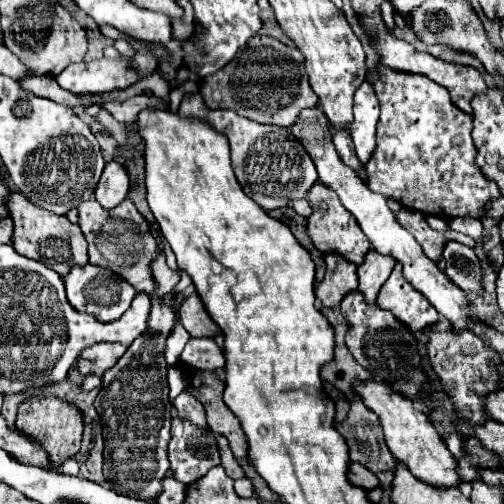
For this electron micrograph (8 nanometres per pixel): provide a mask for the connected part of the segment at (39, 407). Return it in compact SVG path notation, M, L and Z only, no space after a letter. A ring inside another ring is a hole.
M27 397L19 405L15 425L19 427L19 431L35 437L35 441L49 453L49 459L51 459L53 467L61 467L63 461L73 457L81 447L83 415L75 405L65 403L63 399L57 399L57 397L33 397L31 399L31 397ZM43 433L47 433L47 439L45 439Z

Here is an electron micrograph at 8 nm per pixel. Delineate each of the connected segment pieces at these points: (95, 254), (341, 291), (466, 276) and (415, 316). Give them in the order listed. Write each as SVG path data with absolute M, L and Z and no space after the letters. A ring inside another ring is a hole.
M95 199L83 201L79 205L79 227L89 243L89 263L95 263L99 267L107 267L121 275L127 283L131 283L141 293L153 291L153 279L151 279L151 259L155 259L155 239L151 239L149 223L145 217L137 211L131 199L125 199L119 207L111 211L103 211Z
M325 255L327 273L325 279L317 285L315 297L321 301L323 307L335 309L343 301L345 295L357 289L357 275L355 265L339 259L339 255Z
M451 241L451 243L447 243L443 257L445 257L445 273L453 283L457 283L459 287L463 287L471 293L483 291L481 283L479 283L479 279L481 279L479 259L475 257L471 247Z
M399 263L395 265L391 277L381 287L377 305L381 309L391 311L395 319L407 325L407 329L413 333L435 325L439 319L435 307L431 307L431 303L427 303L427 299L419 291L415 291L411 283L407 283Z

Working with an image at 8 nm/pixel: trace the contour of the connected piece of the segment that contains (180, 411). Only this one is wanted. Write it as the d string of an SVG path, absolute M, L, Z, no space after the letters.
M187 391L179 393L173 399L173 407L177 409L177 415L183 419L195 419L195 423L205 423L205 409L203 405Z

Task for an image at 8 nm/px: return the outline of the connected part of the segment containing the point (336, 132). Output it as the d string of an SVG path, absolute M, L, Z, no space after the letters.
M329 125L331 129L331 135L333 135L333 143L335 143L335 149L341 157L341 161L347 165L347 167L353 167L355 171L361 169L361 163L353 151L353 141L351 141L351 135L347 129L335 129L333 125Z

